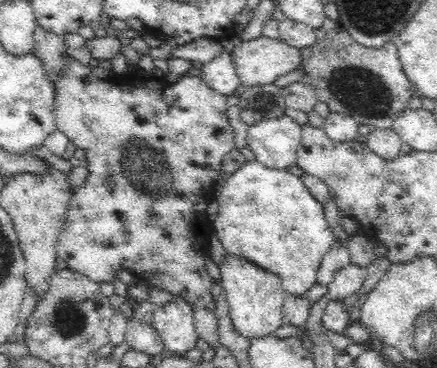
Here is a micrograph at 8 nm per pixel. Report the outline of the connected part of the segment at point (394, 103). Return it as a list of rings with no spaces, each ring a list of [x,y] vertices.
[[[330,19],[324,20],[322,27],[315,28],[315,35],[316,42],[308,48],[301,48],[301,55],[302,68],[312,77],[311,83],[317,100],[325,102],[331,111],[353,116],[359,124],[376,129],[390,129],[394,116],[408,108],[408,102],[416,94],[402,68],[397,46],[392,41],[380,48],[362,46],[350,37],[338,21]]]

